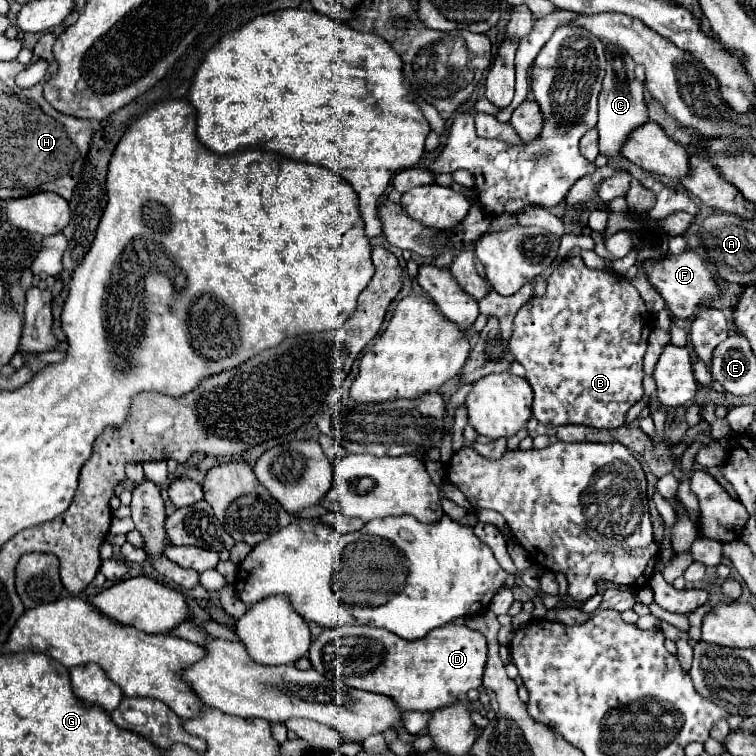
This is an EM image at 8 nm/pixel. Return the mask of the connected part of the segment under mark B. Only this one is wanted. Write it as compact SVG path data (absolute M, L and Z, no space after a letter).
M580 255L570 257L568 261L560 263L554 273L546 279L548 289L542 297L534 297L528 303L524 303L516 317L514 317L514 331L510 337L510 351L514 353L516 361L520 365L524 365L526 369L526 381L530 383L532 391L534 391L534 403L532 403L532 413L534 417L546 425L546 427L560 427L560 425L586 425L586 427L596 427L596 429L616 429L624 423L628 409L642 397L644 389L642 389L642 377L644 377L644 353L646 353L646 343L648 343L648 335L652 329L652 315L646 307L646 303L642 301L640 293L636 291L636 287L622 275L616 273L608 273L608 271L596 271L596 269L588 269L582 261Z

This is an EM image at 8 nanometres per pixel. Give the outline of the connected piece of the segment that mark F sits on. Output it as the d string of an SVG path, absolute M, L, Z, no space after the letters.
M692 249L672 255L672 257L662 257L658 261L646 261L644 269L648 273L648 281L660 291L662 299L666 301L666 307L674 313L676 319L688 319L698 307L712 305L712 301L720 295L718 279L710 269L706 267L706 261Z

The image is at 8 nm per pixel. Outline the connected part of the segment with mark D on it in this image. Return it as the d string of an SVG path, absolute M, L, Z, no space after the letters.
M448 623L444 627L432 629L420 641L404 641L386 629L374 627L332 627L324 629L316 641L310 645L310 661L320 675L332 681L344 681L344 685L354 689L364 689L370 693L388 695L400 709L408 711L436 711L438 707L450 705L464 693L482 687L482 675L486 665L486 639L484 635L468 629L466 625Z

